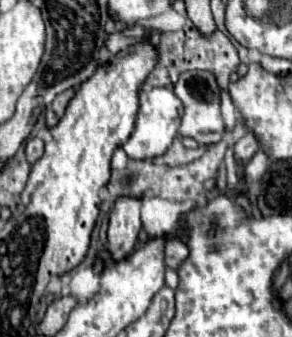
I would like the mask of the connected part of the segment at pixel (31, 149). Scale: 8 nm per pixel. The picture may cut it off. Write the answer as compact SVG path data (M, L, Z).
M30 138L26 142L26 160L30 164L34 164L42 156L42 152L44 152L44 142L40 138Z

